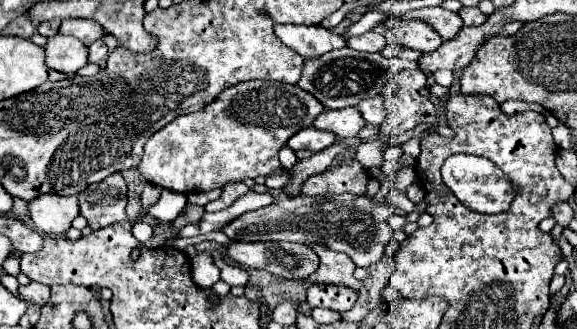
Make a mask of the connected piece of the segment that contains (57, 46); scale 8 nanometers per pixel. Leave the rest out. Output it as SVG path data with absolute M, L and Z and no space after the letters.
M56 34L48 40L44 50L48 68L64 72L68 78L72 78L82 66L88 64L88 46L84 46L74 36Z

